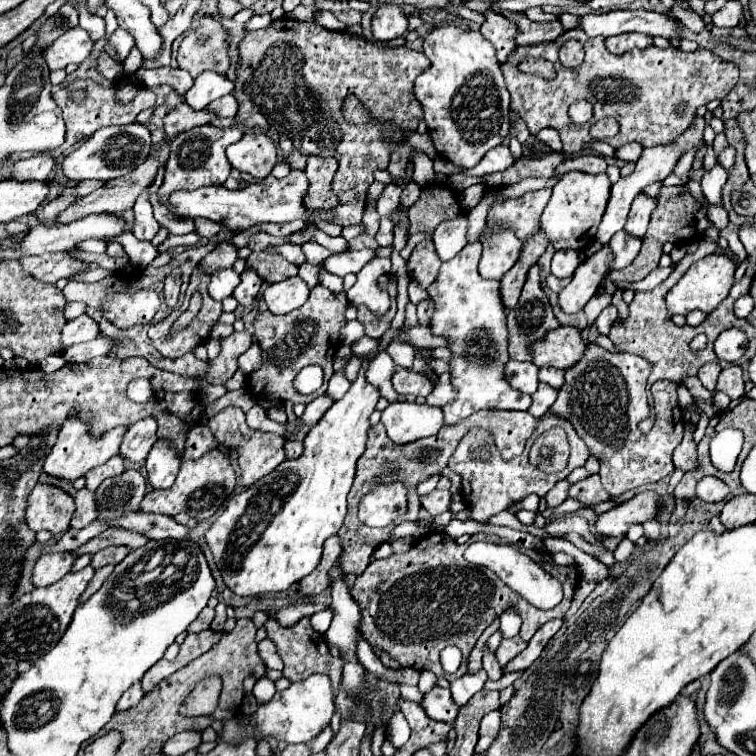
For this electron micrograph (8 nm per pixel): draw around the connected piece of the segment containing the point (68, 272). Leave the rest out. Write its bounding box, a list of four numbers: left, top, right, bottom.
[22,252,90,284]

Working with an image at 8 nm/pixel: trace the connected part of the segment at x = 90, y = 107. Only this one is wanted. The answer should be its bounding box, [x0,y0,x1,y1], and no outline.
[48,80,156,158]

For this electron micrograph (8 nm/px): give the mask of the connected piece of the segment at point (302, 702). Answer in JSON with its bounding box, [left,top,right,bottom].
[218,674,334,744]

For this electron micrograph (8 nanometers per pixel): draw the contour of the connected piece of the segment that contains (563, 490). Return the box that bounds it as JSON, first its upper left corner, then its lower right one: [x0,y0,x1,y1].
[546,480,570,508]

